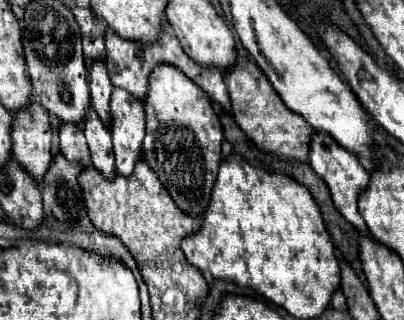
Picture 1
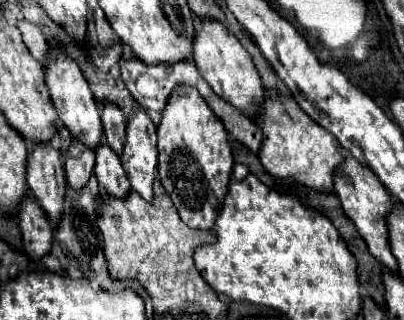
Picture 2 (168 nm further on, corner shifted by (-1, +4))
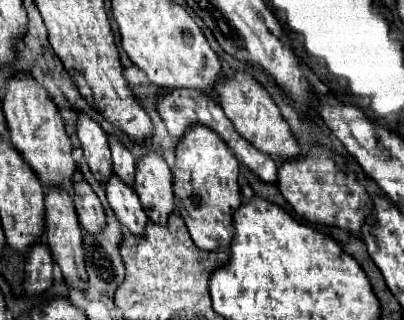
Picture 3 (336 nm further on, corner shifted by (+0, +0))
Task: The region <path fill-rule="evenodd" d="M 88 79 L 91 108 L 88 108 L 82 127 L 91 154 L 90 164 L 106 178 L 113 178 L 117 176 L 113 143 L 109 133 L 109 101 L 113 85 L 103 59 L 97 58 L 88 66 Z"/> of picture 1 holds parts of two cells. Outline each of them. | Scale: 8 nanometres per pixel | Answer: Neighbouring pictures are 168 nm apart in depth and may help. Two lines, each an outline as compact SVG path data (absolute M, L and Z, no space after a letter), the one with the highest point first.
M97 58L88 66L89 99L91 107L100 116L107 127L110 125L109 101L113 85L109 79L108 69L103 59Z
M92 107L88 108L82 127L91 154L90 164L102 172L106 178L117 176L109 127L100 120L100 116Z

